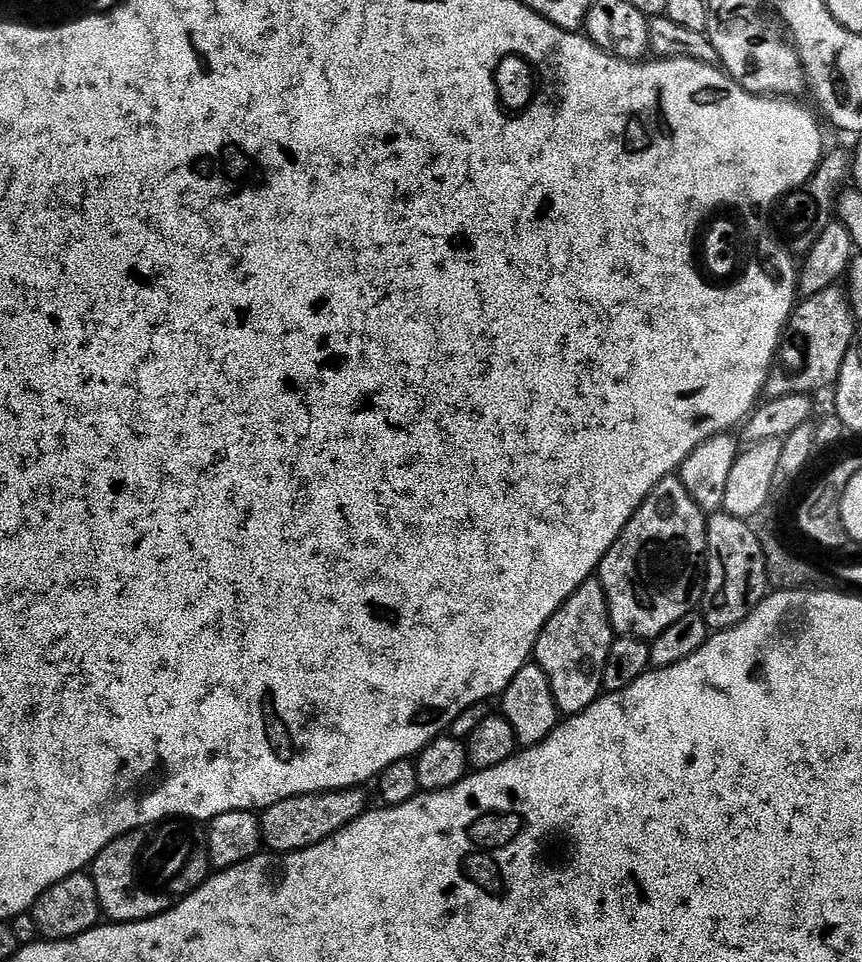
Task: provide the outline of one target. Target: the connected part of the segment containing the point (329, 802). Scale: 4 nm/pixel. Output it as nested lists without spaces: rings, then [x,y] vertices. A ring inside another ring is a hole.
[[[363,787],[342,788],[339,792],[315,792],[305,796],[286,798],[265,808],[260,816],[260,834],[265,849],[276,854],[302,852],[320,844],[336,832],[350,826],[359,816],[369,811],[368,796]]]

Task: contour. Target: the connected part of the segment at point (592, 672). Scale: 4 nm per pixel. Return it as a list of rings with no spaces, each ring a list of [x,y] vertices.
[[[593,578],[587,580],[556,611],[554,618],[550,618],[550,622],[546,624],[542,630],[542,634],[538,638],[534,653],[535,663],[539,664],[542,671],[548,675],[548,681],[556,699],[557,709],[561,713],[567,714],[568,716],[577,716],[580,712],[587,710],[602,695],[604,671],[606,670],[608,655],[612,649],[613,639],[614,629],[612,627],[612,620],[608,616],[608,599],[604,593],[604,587],[600,584],[599,579]]]

